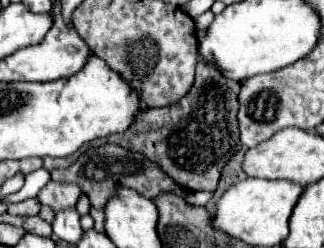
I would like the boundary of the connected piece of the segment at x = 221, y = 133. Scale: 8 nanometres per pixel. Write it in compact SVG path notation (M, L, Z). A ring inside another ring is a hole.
M199 58L195 84L177 104L139 110L129 130L109 134L103 140L141 152L185 190L215 192L223 166L241 148L237 134L239 86Z

